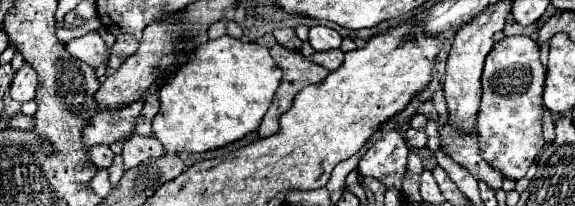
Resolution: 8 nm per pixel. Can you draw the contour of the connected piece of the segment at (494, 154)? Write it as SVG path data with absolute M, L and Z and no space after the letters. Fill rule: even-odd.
M505 36L499 40L493 50L485 58L485 68L481 76L483 86L483 100L477 114L477 136L481 156L489 166L501 172L503 178L521 180L529 166L533 164L537 152L543 148L543 86L545 86L545 68L539 60L539 46L529 36Z

